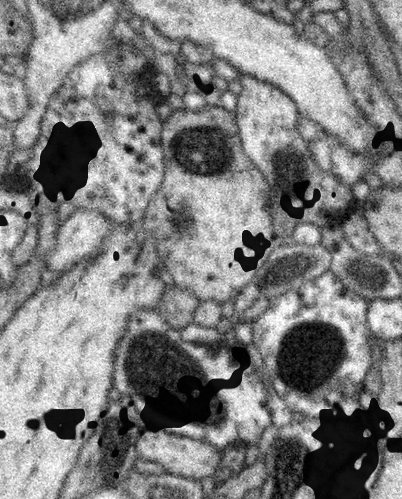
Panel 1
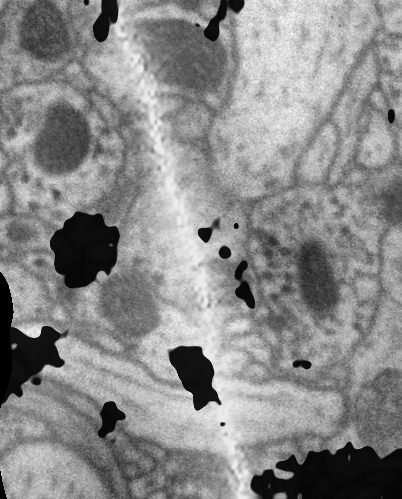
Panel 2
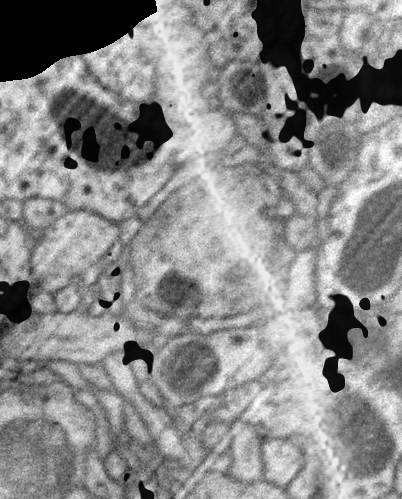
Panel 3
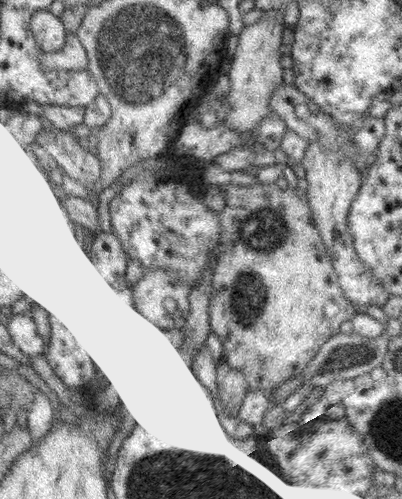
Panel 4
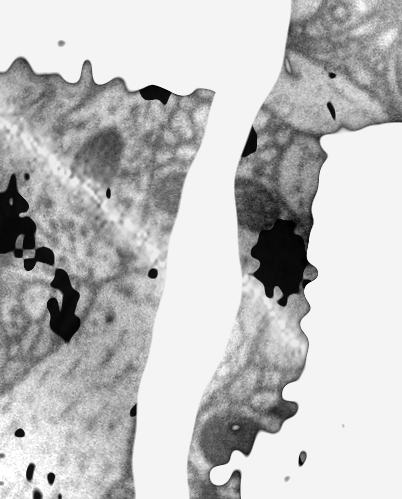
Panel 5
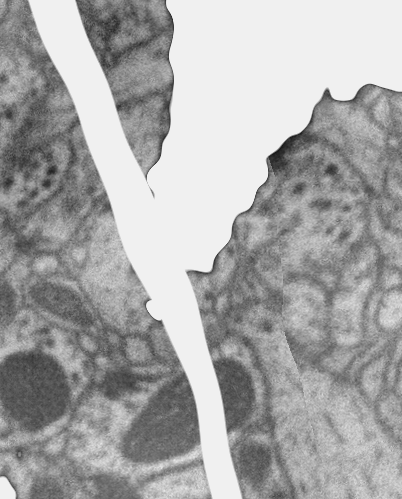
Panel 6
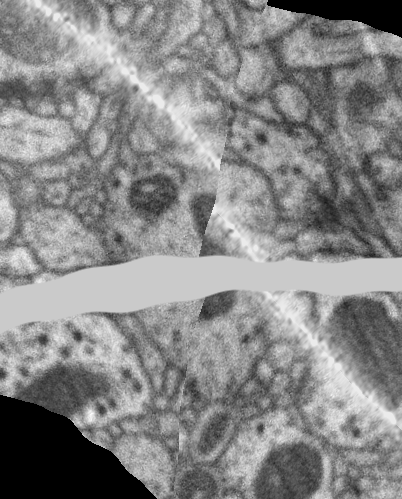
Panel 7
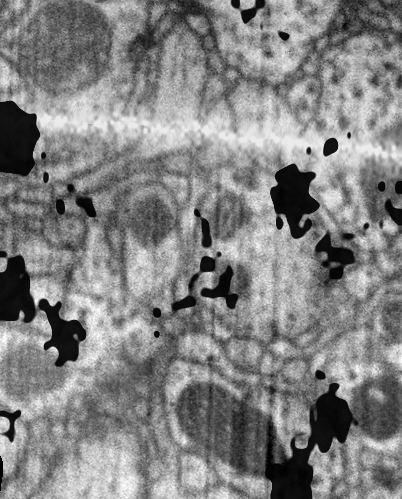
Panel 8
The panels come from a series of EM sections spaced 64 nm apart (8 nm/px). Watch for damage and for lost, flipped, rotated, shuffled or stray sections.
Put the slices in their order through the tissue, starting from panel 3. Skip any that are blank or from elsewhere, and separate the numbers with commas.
3, 8, 7, 4, 6, 1, 2, 5

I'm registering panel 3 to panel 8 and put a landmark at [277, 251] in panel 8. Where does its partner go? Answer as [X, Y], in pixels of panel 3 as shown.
[204, 235]

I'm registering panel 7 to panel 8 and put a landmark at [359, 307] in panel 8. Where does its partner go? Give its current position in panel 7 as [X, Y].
[202, 447]

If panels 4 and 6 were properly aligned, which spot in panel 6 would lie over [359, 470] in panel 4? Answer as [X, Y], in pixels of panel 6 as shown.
[74, 438]

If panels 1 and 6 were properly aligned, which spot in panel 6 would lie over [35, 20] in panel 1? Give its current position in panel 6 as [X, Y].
[378, 100]

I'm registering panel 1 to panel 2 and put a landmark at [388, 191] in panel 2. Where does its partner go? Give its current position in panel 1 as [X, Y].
[12, 188]

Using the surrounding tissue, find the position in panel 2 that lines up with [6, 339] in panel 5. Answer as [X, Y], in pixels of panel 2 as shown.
[386, 102]

